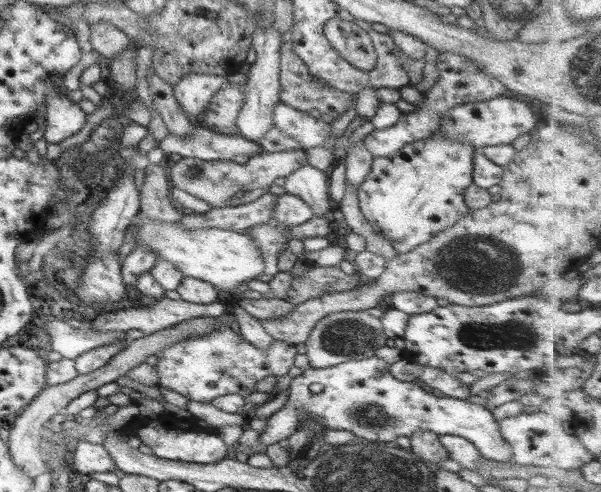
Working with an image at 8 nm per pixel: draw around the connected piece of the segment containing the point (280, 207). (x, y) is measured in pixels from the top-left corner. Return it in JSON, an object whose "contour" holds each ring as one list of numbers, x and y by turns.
{"contour":[[283,193,276,196,273,212,271,212,271,223,291,227,302,224,315,217,309,206,296,196]]}

